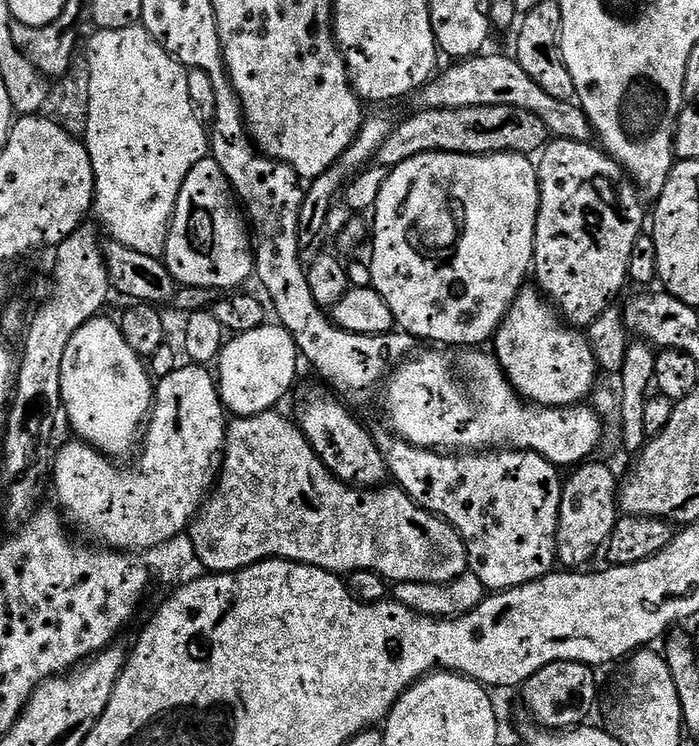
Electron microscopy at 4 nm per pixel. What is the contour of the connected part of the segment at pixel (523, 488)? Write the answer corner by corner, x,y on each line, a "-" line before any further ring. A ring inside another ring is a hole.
373,427
371,434
388,463
391,479
415,504
441,516
456,529
468,551
468,572
476,575
488,590
497,593
517,588
547,576
557,567
556,535
562,498
562,475
557,465
536,452
522,452
514,448
468,450
463,454
419,448
397,436
391,427
383,427

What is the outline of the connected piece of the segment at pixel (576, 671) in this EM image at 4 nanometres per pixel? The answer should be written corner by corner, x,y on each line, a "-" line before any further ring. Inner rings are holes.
559,660
550,666
542,666
542,670
535,672
530,679
524,681
522,691
524,691
524,704
532,711
531,719
535,723
553,730
567,730
583,725
584,720
592,712
592,707
596,704
596,676
591,667
569,660

